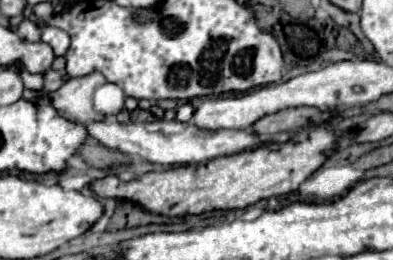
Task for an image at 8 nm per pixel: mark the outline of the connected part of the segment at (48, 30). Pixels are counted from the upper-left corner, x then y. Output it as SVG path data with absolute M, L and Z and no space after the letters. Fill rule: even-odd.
M46 26L46 28L42 29L42 42L50 44L56 56L64 56L68 46L70 46L70 36L64 30L60 30L60 28Z

